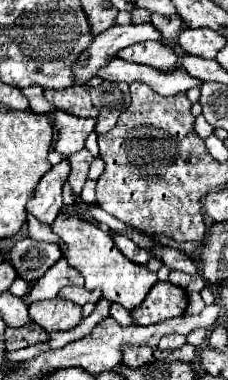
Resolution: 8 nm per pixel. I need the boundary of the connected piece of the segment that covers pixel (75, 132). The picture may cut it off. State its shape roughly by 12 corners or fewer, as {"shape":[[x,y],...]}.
{"shape":[[56,111],[56,151],[68,157],[84,147],[96,127],[94,117],[82,119]]}

